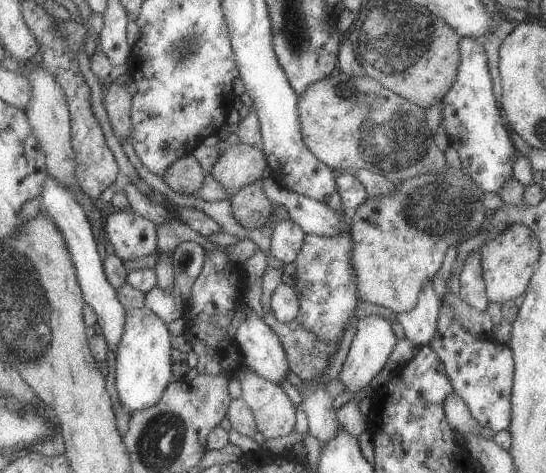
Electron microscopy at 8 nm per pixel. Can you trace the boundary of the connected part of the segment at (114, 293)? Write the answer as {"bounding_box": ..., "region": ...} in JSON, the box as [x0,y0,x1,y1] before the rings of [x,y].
{"bounding_box":[39,175,127,353],"region":[[[49,175],[43,194],[39,197],[41,209],[46,212],[63,231],[71,249],[79,273],[79,282],[83,287],[83,294],[87,305],[91,305],[98,314],[99,327],[107,339],[110,349],[117,353],[126,331],[127,307],[120,301],[119,291],[108,279],[104,260],[98,251],[98,243],[92,231],[92,225],[88,221],[86,209],[74,198],[74,194],[68,188],[60,185]]]}

